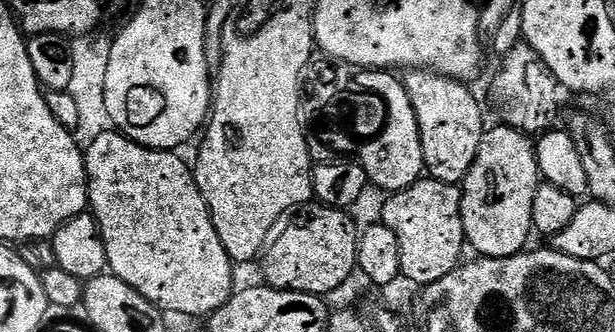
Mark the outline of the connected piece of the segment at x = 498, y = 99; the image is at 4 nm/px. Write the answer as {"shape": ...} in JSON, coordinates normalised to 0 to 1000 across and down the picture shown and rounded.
{"shape":[[[846,127],[816,178],[815,211],[798,253],[798,307],[823,383],[862,410],[898,395],[909,355],[909,253],[855,127]]]}

